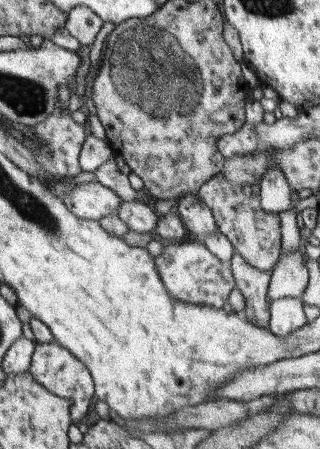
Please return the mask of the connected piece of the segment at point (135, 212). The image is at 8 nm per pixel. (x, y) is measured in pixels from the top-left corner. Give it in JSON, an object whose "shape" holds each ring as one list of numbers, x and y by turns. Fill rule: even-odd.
{"shape":[[123,201,115,215,137,233,155,233,159,221,159,213,151,207,151,203,137,201]]}

